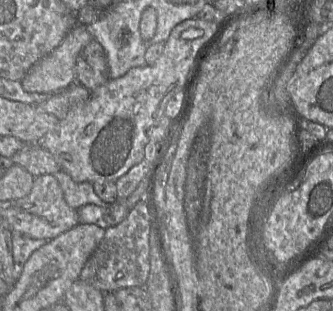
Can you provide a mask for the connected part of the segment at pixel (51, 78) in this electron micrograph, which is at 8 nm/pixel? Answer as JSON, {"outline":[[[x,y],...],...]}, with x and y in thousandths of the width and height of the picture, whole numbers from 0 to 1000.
{"outline":[[[231,77],[162,164],[84,225],[63,260],[69,286],[90,299],[171,299],[228,267],[231,183],[279,125],[261,84]]]}

